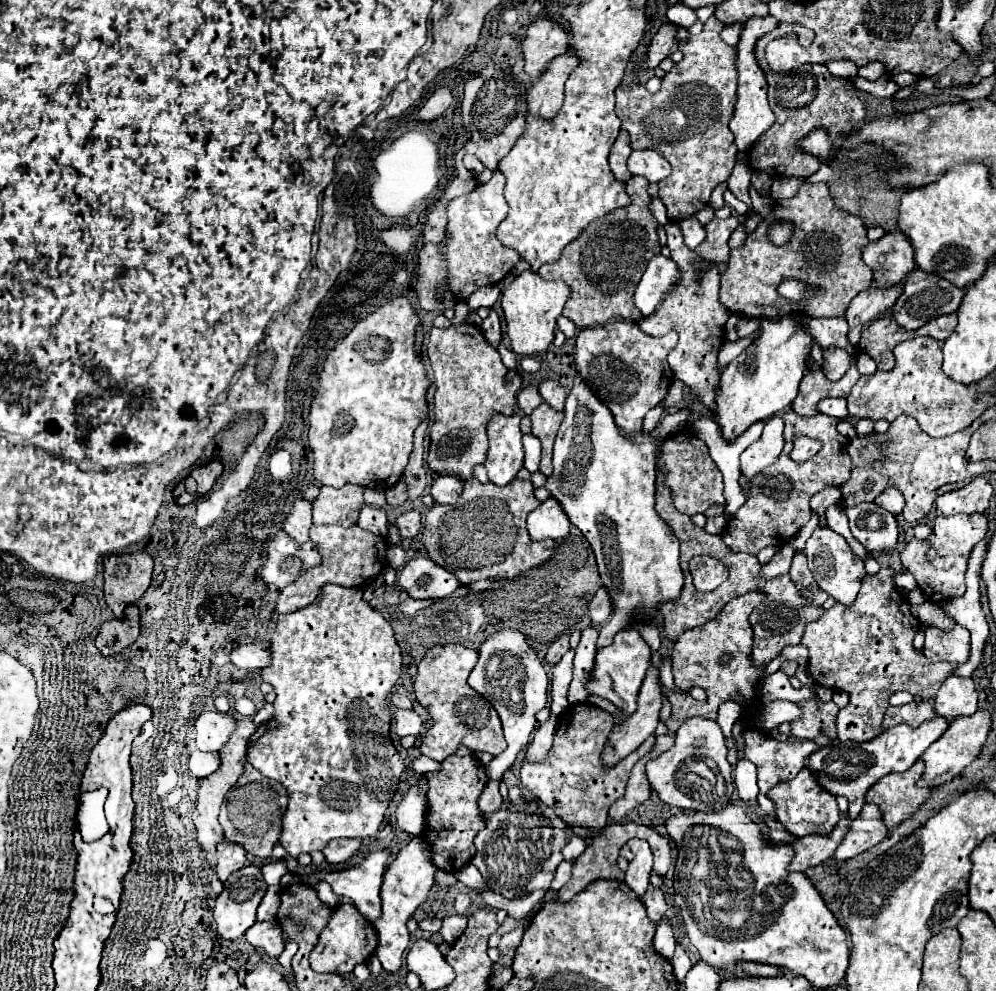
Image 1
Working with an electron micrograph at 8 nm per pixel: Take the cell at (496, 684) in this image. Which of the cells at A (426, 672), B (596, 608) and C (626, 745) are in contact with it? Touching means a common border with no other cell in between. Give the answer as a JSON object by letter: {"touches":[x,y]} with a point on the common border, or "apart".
{"A":{"touches":[489,703]},"B":"apart","C":"apart"}

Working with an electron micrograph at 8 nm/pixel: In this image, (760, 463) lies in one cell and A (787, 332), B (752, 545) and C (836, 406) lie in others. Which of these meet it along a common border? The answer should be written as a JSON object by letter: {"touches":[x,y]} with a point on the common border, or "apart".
{"A":{"touches":[771,416]},"B":{"touches":[783,444]},"C":"apart"}

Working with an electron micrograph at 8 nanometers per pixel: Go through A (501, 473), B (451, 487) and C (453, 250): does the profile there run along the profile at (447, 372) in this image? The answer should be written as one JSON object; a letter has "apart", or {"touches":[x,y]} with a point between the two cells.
{"A":{"touches":[486,431]},"B":{"touches":[451,475]},"C":"apart"}

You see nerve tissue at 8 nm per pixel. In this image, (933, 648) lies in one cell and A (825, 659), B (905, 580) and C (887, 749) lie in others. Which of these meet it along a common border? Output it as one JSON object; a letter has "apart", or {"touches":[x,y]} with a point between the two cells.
{"A":{"touches":[937,662]},"B":"apart","C":"apart"}

